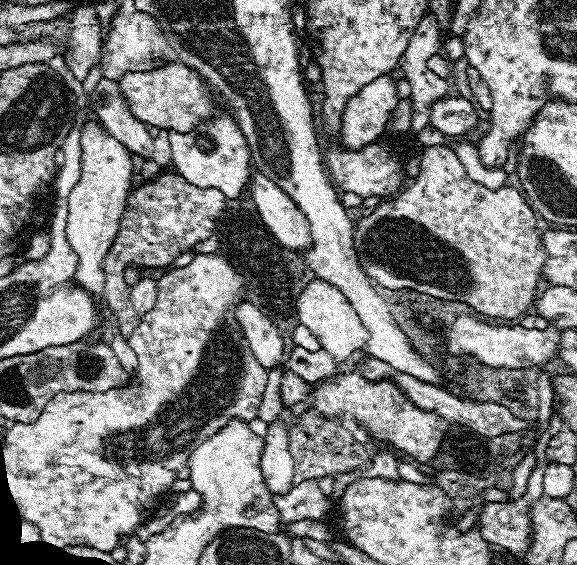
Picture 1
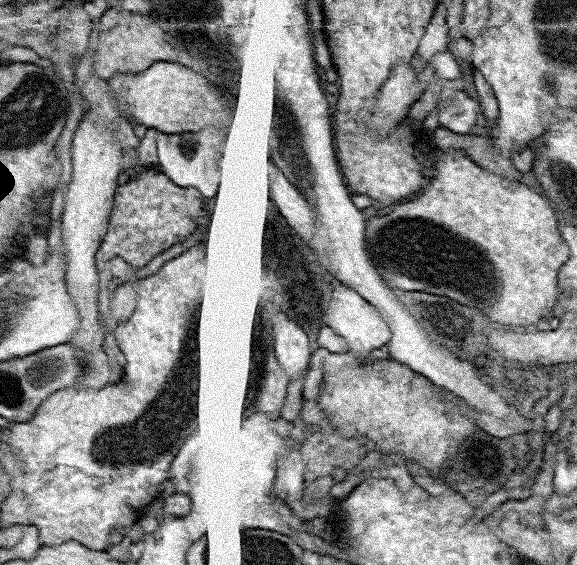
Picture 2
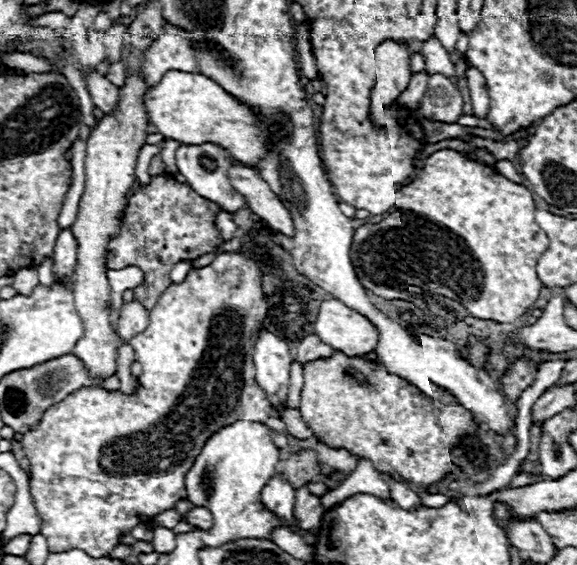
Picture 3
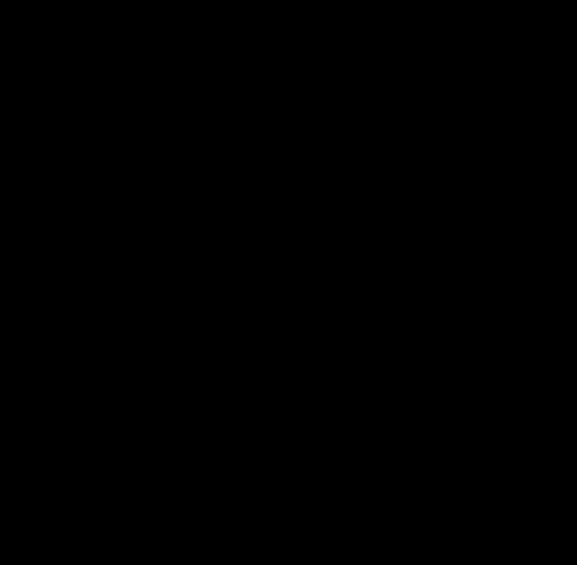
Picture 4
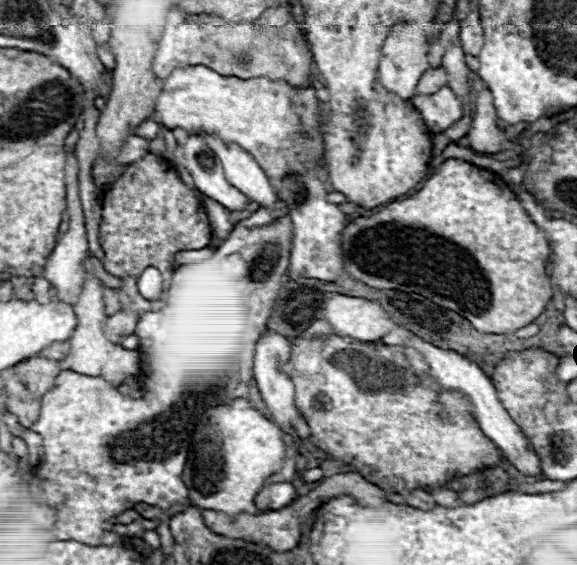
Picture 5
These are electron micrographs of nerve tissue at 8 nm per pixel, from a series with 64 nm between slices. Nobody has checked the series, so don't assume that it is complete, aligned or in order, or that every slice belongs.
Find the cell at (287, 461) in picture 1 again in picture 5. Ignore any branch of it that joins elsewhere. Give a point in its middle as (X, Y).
(275, 496)

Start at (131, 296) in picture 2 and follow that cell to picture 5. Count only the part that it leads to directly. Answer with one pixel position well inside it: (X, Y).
(117, 328)

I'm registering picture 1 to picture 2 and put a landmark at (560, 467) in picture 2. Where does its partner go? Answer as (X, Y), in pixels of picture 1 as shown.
(550, 467)

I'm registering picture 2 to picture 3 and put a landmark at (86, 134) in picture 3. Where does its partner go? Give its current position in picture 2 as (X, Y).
(73, 125)

